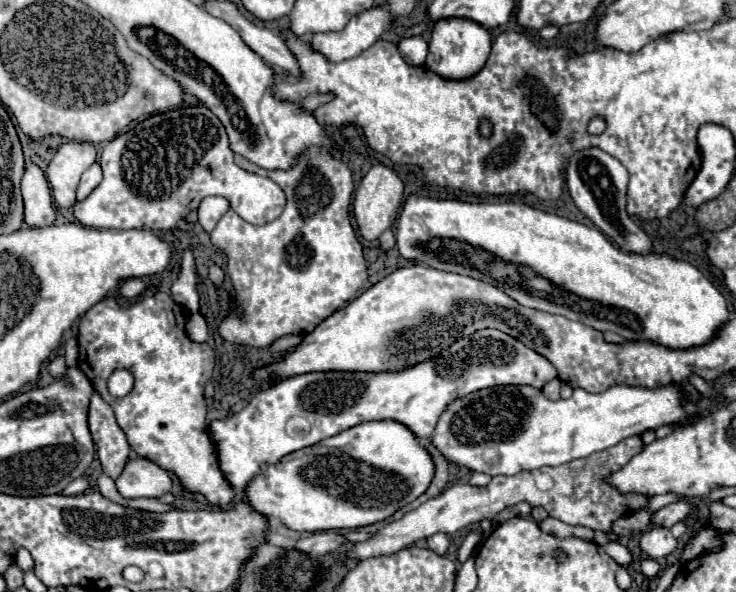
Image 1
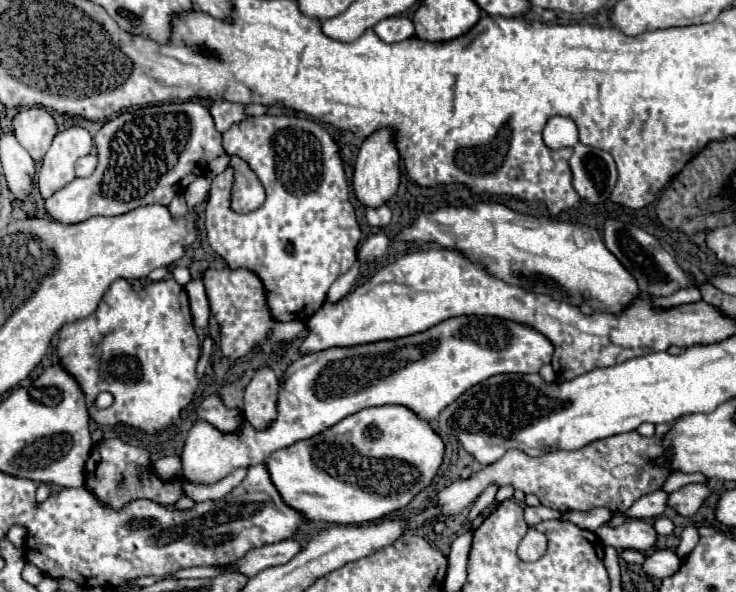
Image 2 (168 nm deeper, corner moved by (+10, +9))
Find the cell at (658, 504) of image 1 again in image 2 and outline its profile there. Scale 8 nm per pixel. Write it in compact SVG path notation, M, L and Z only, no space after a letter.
M672 472L664 484L664 490L670 494L686 484L704 484L706 478L700 474L700 472L694 472L694 474L684 474L684 472Z

